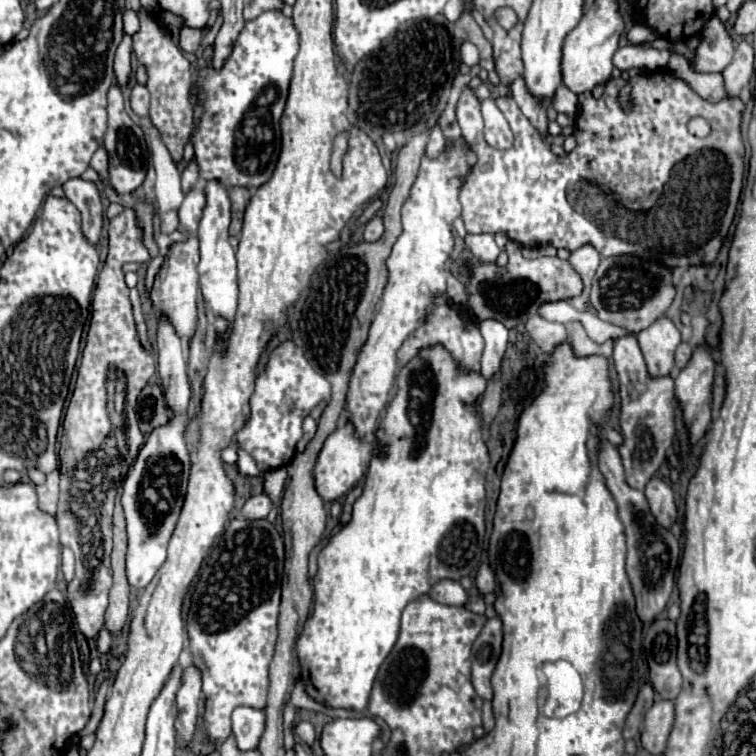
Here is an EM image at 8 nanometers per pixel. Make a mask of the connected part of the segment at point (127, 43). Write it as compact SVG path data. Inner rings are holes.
M123 34L121 44L115 52L115 80L119 86L125 86L129 80L129 72L131 72L131 36Z

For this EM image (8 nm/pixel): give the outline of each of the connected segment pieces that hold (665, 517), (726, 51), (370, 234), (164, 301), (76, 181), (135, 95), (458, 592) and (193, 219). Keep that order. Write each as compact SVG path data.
M653 476L645 486L645 496L649 500L649 506L657 522L669 528L677 520L677 506L675 506L675 496L671 486L659 476Z
M717 14L705 24L705 34L701 44L697 46L695 70L697 72L723 72L731 62L735 52L733 38L727 26L719 20Z
M373 216L363 230L363 238L365 238L365 242L375 242L381 238L381 234L383 234L383 220L381 220L381 216Z
M189 236L183 242L175 242L165 256L165 262L155 278L153 292L151 292L153 308L157 312L165 312L169 316L171 324L175 326L175 330L181 338L191 338L195 332L195 324L197 324L197 292L199 292L197 264L199 264L197 236Z
M71 178L63 184L65 196L81 214L81 230L91 246L99 246L99 236L103 228L103 208L101 198L93 182L83 178Z
M135 84L131 92L131 108L137 116L147 116L149 110L149 90L143 84Z
M449 578L433 584L429 596L437 598L437 602L441 604L451 604L451 606L461 606L467 602L467 592L463 590L463 586L457 580L449 580Z
M191 188L187 194L185 194L185 200L179 208L179 222L181 222L181 228L189 234L197 234L197 228L199 228L199 220L201 220L201 214L203 214L203 208L205 208L205 190L203 188Z

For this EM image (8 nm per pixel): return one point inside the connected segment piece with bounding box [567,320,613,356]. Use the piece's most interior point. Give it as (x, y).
(582, 345)

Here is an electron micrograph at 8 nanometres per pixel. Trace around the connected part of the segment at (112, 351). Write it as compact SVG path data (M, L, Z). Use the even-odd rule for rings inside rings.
M125 208L109 224L109 256L97 278L87 344L77 370L73 398L65 414L59 450L63 476L57 522L61 544L71 548L77 558L75 578L67 584L67 596L77 626L87 638L95 638L103 628L111 588L109 554L113 544L113 500L121 480L143 446L135 406L139 392L155 374L155 360L139 342L129 302L129 288L123 280L121 266L131 260L149 260L149 252L141 244L141 230L137 228L135 212ZM81 462L85 462L83 468Z

